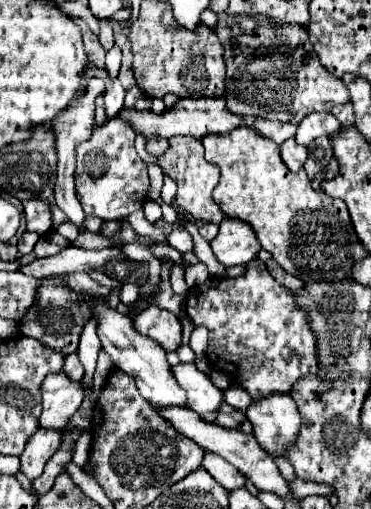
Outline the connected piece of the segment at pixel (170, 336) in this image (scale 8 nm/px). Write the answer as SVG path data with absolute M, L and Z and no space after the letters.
M150 305L148 309L144 309L142 313L136 315L134 325L136 325L136 331L152 337L166 351L174 351L180 345L182 325L180 325L178 317L174 313L170 313L168 309Z

